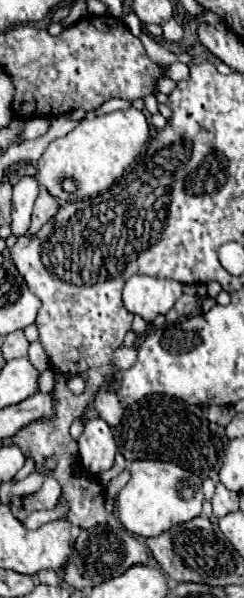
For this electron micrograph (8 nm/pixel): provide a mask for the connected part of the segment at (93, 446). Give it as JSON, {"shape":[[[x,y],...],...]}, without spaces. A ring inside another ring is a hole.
{"shape":[[[100,417],[84,421],[84,433],[78,439],[78,453],[84,469],[94,475],[112,467],[116,455],[116,441],[112,429]]]}

